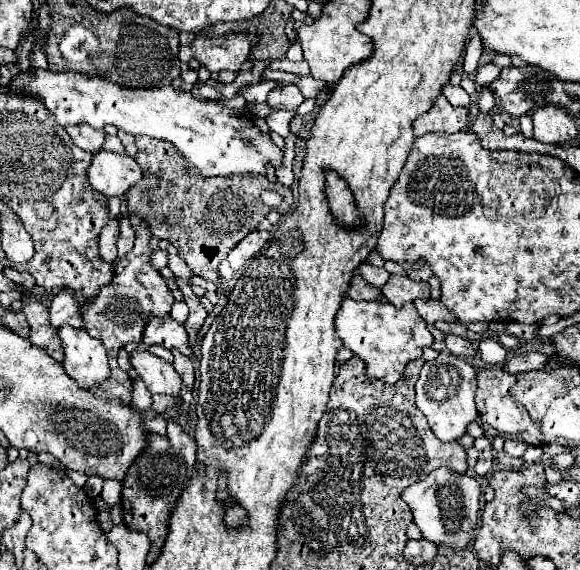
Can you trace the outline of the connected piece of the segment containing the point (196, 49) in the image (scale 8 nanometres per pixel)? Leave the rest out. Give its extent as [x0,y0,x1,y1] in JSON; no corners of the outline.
[179,35,255,73]

